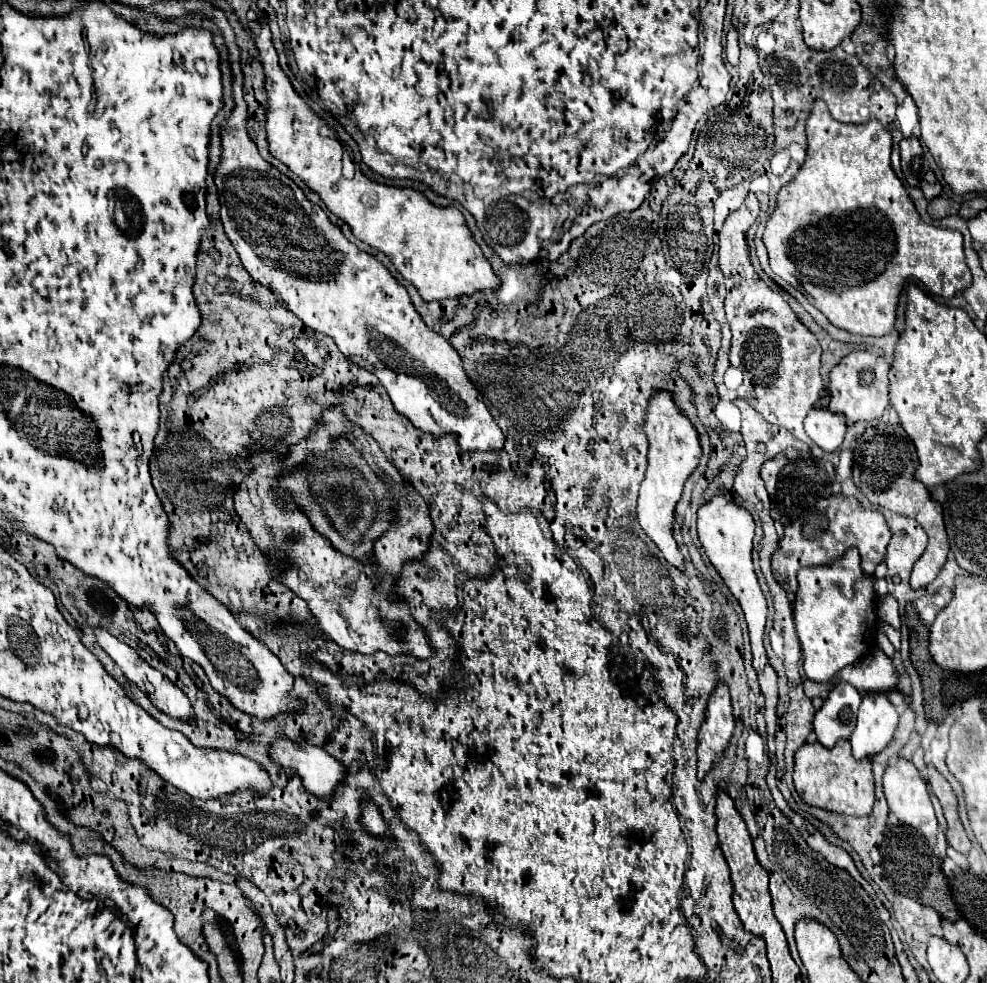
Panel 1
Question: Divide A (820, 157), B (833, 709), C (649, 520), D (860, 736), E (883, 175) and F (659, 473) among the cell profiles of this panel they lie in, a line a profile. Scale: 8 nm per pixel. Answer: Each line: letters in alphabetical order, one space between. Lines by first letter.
A E
B
C F
D

